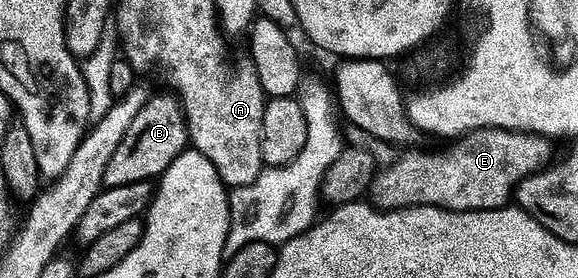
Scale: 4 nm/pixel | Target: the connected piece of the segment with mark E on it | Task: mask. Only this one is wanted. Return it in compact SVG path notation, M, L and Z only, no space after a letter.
M484 128L481 132L464 135L454 141L448 152L404 151L400 160L395 160L387 169L375 173L369 189L369 200L376 209L395 212L399 208L444 208L447 212L482 214L498 208L507 208L512 203L515 189L534 172L542 172L552 163L552 141L546 136L529 132L506 132L500 128Z

